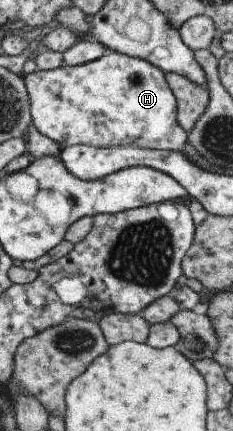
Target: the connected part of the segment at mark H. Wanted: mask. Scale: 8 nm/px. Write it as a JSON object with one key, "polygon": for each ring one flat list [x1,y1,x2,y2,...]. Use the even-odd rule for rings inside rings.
{"polygon":[[107,51,95,61,75,67,61,65,52,70,38,70,31,74,24,74,23,80,30,105,31,123,36,127,36,130,41,133,41,135,47,136,49,139,51,139,51,141,57,142,61,148,77,144,87,144,98,148,132,145,140,148,173,150,181,152,181,149,185,147,185,142,188,141,188,133,183,131,183,129,181,129,177,123,176,99,173,97,169,86,166,84,164,71,161,68,155,67,146,59,137,56,128,56,117,51]]}

